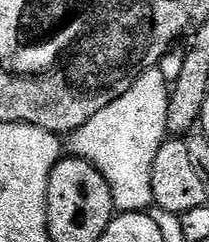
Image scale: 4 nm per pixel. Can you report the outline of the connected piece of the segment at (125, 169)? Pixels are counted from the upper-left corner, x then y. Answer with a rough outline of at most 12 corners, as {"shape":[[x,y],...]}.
{"shape":[[145,70],[68,135],[122,211],[153,206],[170,83]]}

